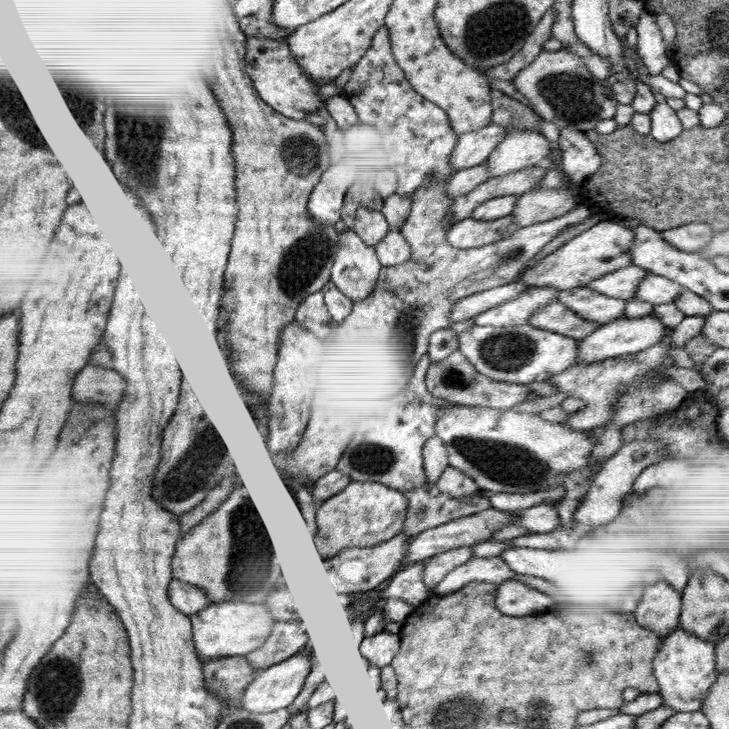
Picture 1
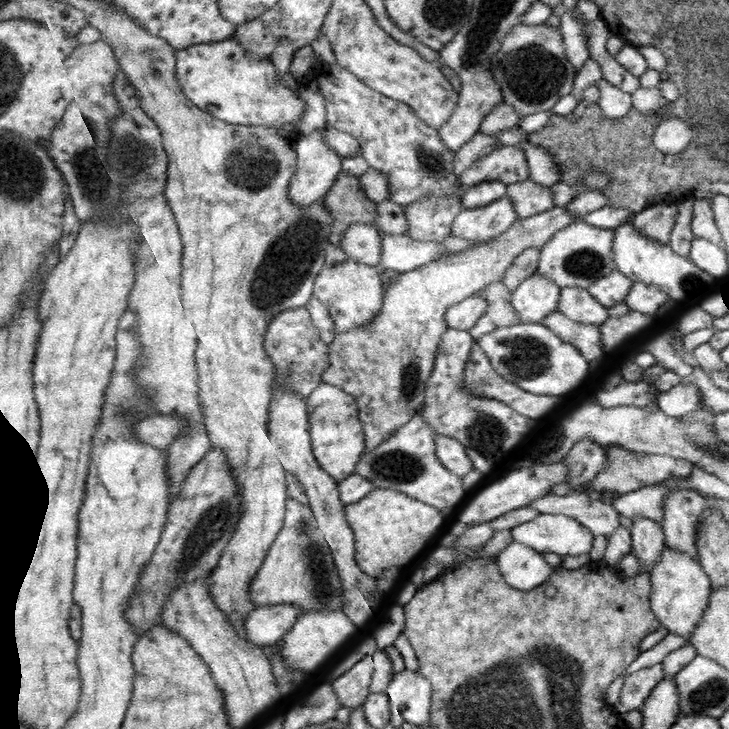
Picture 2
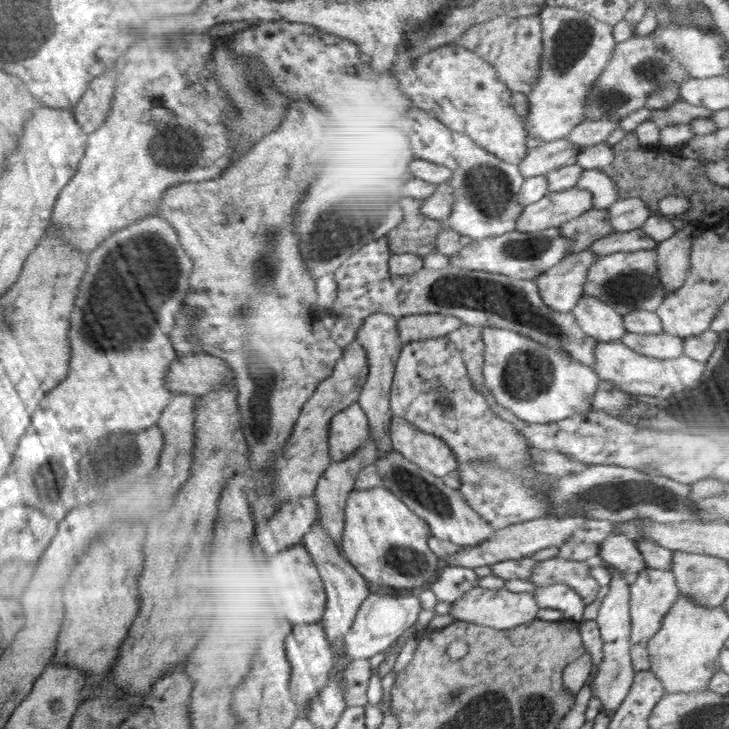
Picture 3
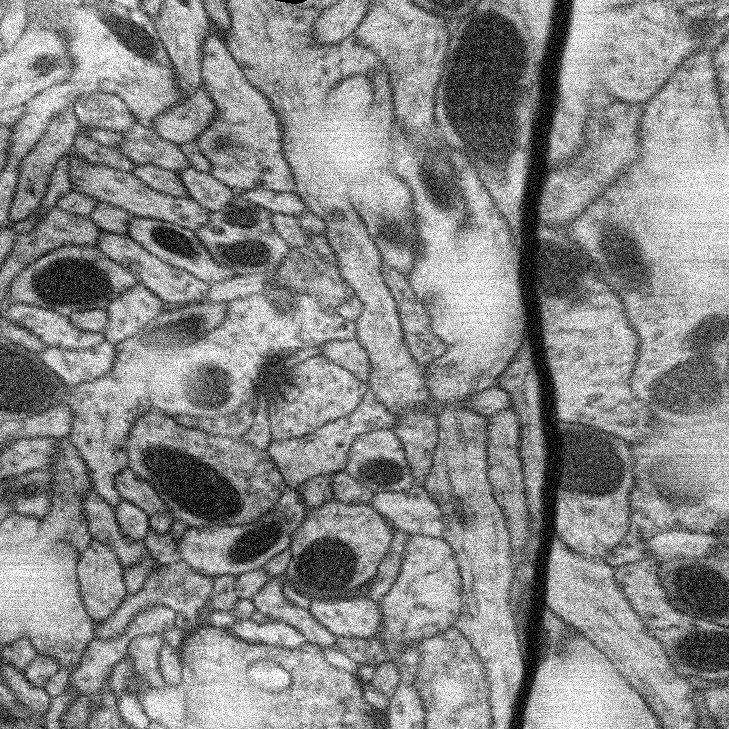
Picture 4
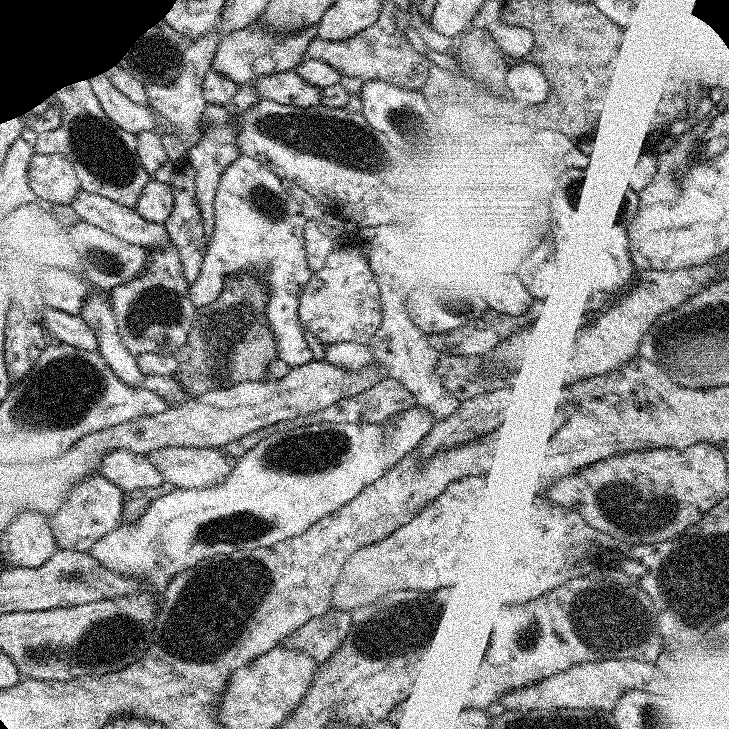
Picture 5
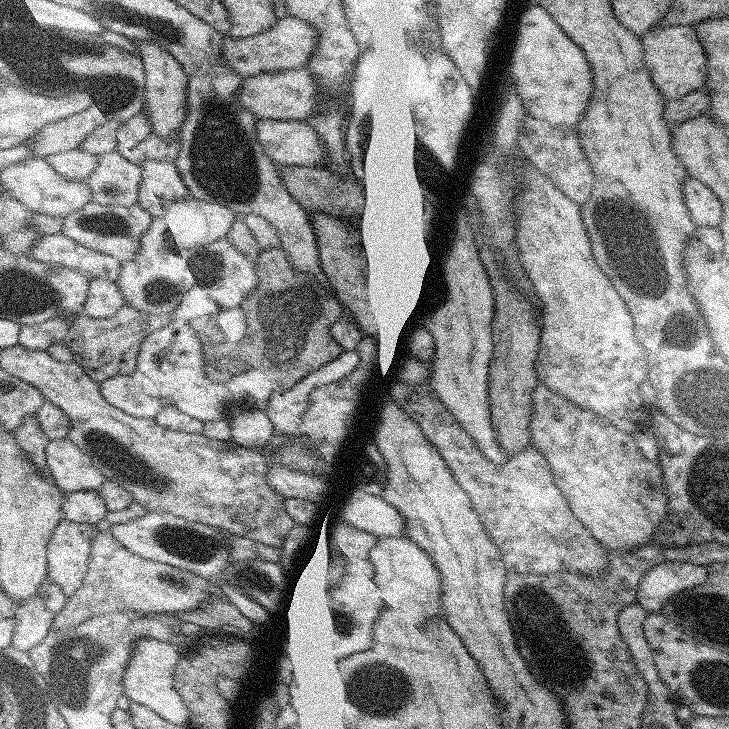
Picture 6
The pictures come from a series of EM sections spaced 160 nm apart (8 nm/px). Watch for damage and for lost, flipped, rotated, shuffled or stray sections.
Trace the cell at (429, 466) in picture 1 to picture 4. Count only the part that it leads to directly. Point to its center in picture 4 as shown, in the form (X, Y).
(324, 451)

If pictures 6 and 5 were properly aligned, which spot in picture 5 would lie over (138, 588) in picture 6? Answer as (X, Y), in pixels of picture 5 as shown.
(402, 52)

